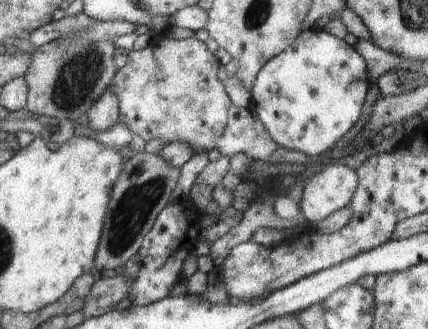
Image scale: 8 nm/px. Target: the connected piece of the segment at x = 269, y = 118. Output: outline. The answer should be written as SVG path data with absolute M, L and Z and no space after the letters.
M321 27L302 30L281 54L268 60L259 70L250 88L252 109L271 138L289 150L304 152L307 157L335 148L337 141L363 118L363 104L370 88L365 59L345 39L324 32Z

